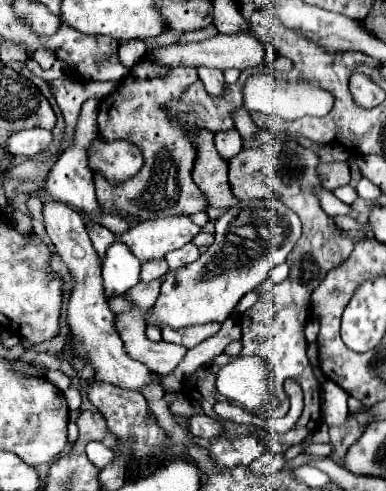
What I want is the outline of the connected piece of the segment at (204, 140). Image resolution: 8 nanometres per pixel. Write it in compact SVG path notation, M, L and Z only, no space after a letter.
M198 132L192 136L196 144L196 160L192 168L194 184L204 192L210 206L214 208L232 208L238 204L238 198L232 194L228 184L228 162L220 158L214 146L212 132Z

